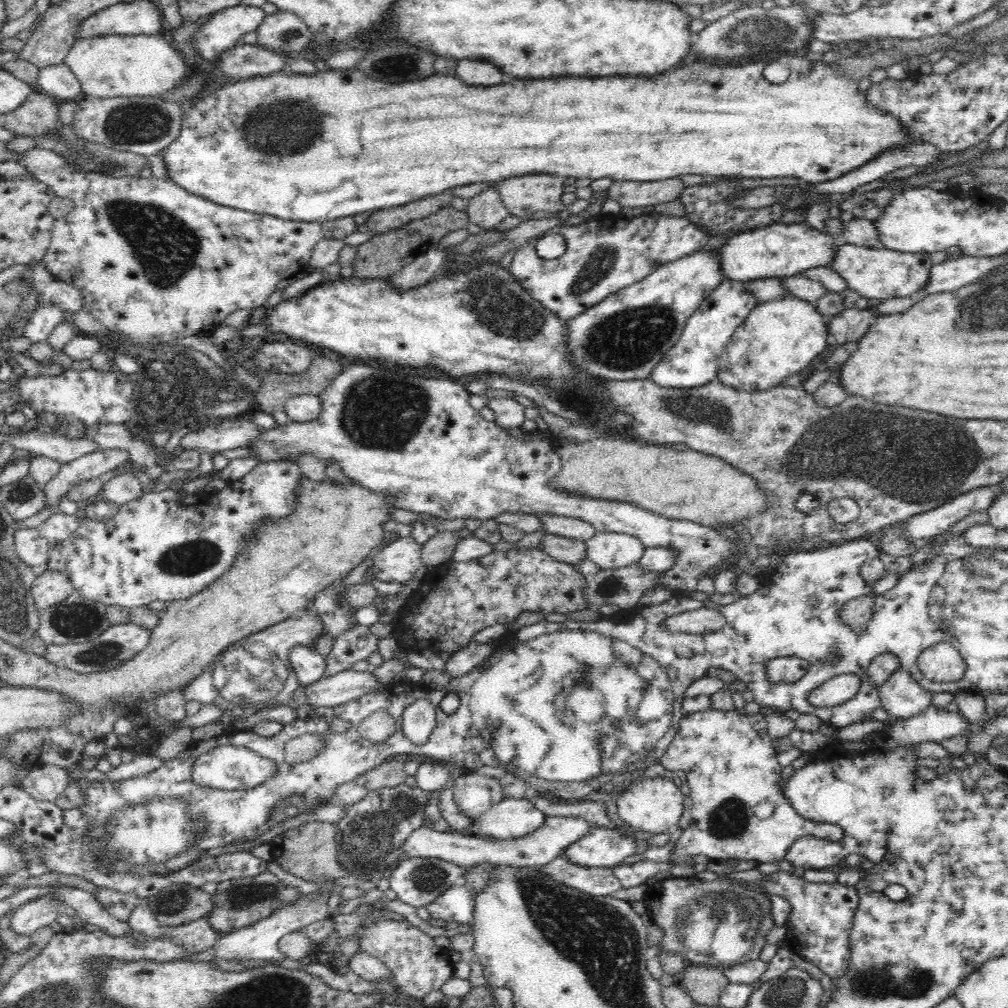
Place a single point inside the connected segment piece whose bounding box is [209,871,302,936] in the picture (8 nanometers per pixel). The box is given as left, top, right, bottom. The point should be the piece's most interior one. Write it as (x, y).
(238, 903)

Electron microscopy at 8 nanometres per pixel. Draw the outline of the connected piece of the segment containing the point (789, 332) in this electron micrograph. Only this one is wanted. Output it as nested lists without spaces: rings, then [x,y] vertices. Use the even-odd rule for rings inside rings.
[[[786,295],[752,309],[718,358],[718,380],[746,392],[765,391],[801,372],[828,346],[828,327],[816,305]]]

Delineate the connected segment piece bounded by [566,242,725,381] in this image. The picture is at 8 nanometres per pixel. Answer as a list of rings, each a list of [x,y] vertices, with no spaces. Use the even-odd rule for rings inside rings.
[[[712,242],[688,256],[656,268],[652,274],[642,278],[640,282],[610,294],[596,306],[566,321],[566,331],[568,331],[566,341],[572,353],[574,365],[578,365],[582,371],[600,379],[612,381],[647,379],[664,354],[680,340],[686,322],[694,314],[694,310],[702,304],[702,300],[706,300],[714,292],[714,288],[722,284],[724,279],[716,244]]]

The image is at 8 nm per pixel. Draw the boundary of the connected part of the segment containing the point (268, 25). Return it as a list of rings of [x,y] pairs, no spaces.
[[[286,11],[267,16],[257,28],[257,44],[287,56],[296,56],[308,48],[313,36],[300,17]]]

